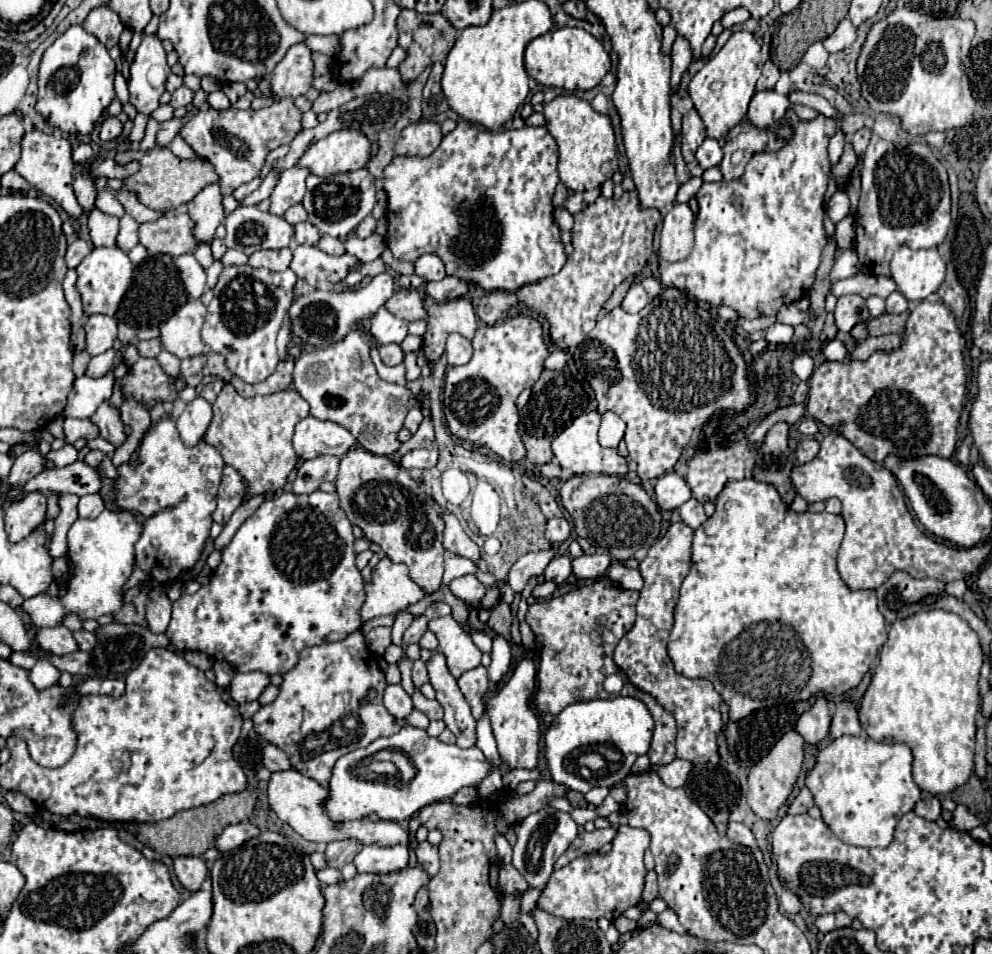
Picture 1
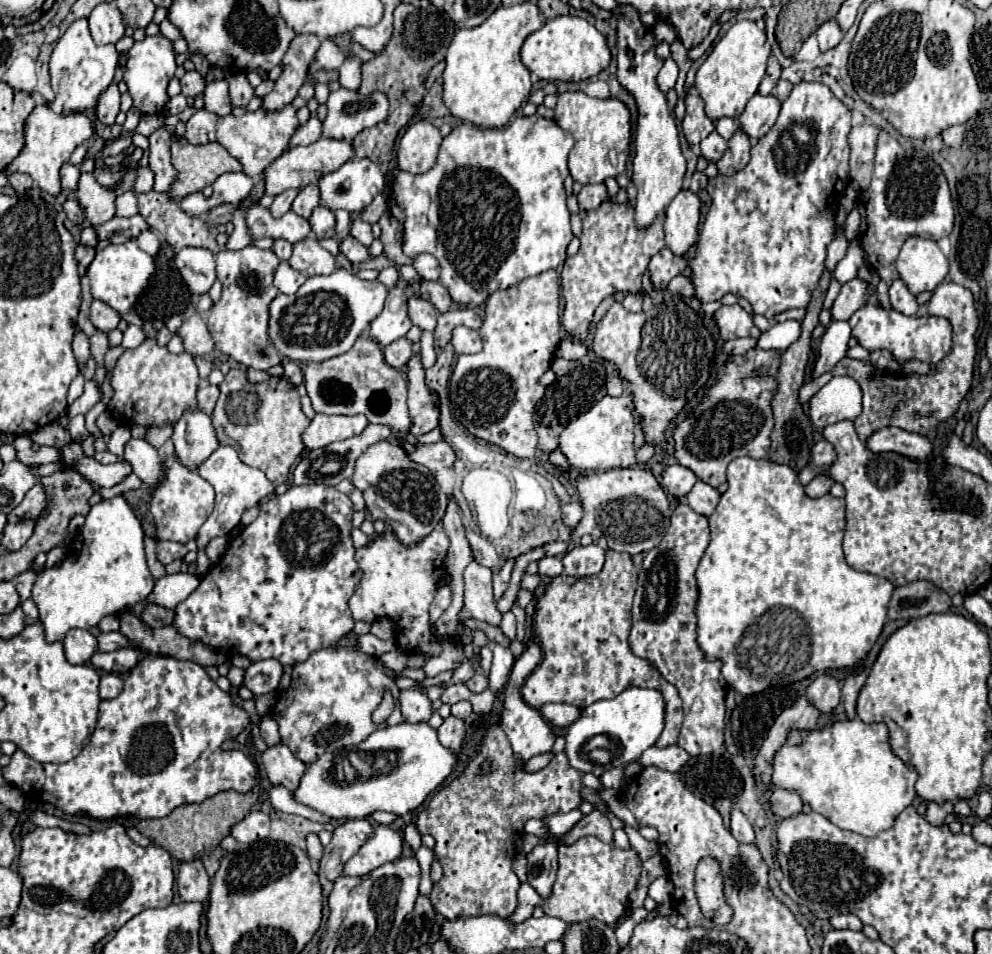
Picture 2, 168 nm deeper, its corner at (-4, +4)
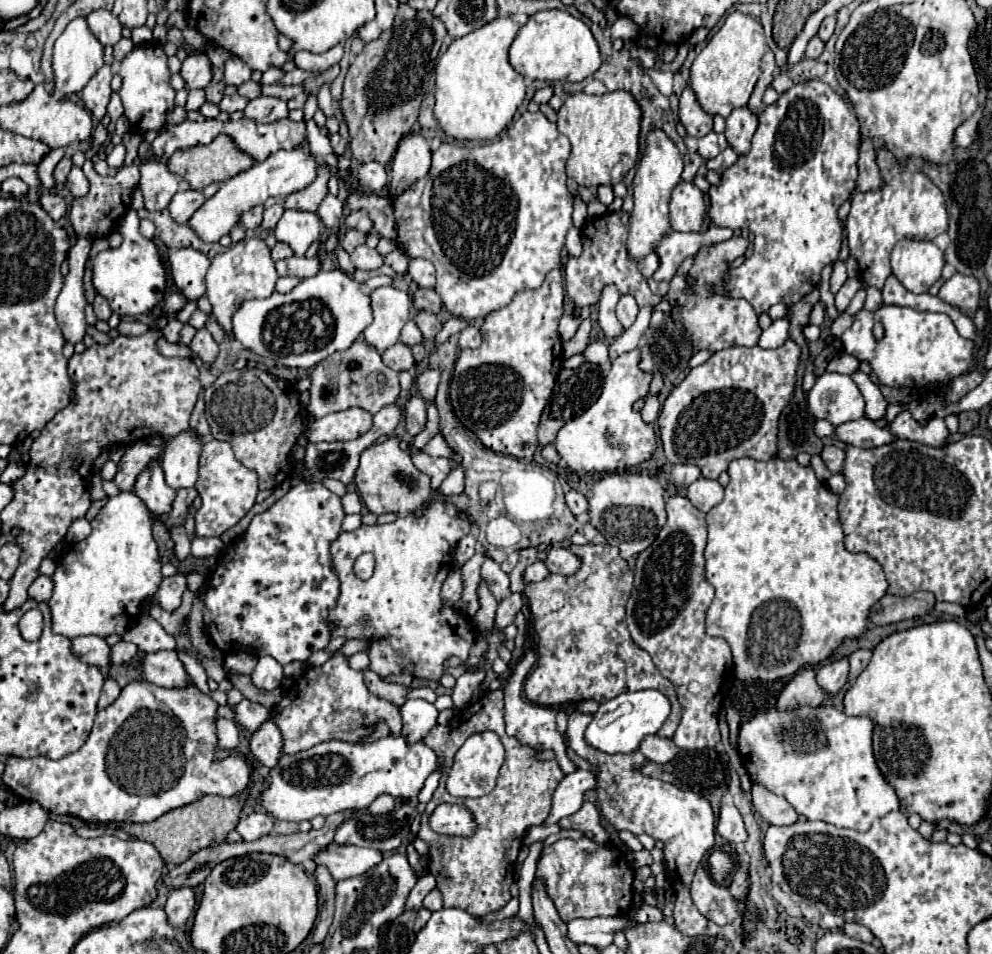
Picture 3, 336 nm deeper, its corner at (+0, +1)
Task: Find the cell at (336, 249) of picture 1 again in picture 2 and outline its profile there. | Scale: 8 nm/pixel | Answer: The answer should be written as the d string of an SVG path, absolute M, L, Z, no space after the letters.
M346 238L340 242L340 250L344 252L344 256L352 262L352 264L362 264L362 262L368 262L372 258L372 254L368 252L366 246L362 246L360 242L356 242L354 238Z

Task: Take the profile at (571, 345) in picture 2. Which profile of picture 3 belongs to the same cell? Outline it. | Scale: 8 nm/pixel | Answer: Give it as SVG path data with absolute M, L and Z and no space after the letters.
M594 341L590 343L586 349L584 349L584 359L588 363L596 363L596 365L602 365L608 361L608 345L602 343L602 341Z

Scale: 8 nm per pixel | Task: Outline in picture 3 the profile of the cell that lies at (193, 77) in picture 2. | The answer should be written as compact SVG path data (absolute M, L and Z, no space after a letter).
M188 55L180 69L182 79L186 81L186 89L204 89L212 79L210 61L206 55Z

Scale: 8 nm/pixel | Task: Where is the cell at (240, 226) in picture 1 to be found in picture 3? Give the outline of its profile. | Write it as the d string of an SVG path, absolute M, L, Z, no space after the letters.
M284 211L282 219L274 229L274 237L292 247L292 251L302 257L312 241L320 237L320 219L316 213L300 213L300 211Z

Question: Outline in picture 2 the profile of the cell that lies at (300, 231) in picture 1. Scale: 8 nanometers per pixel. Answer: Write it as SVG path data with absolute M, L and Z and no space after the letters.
M316 206L310 218L312 232L316 238L334 238L336 236L336 216L326 206Z

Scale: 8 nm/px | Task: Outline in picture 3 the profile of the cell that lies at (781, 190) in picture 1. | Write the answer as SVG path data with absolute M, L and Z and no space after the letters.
M804 81L782 93L774 105L768 105L760 113L760 125L754 133L750 153L738 157L738 161L722 173L720 185L710 187L710 223L714 227L728 227L732 231L748 229L754 233L752 259L730 269L724 287L734 299L746 299L756 315L768 313L776 303L794 305L802 301L820 283L822 269L838 259L842 225L836 211L856 189L858 143L860 125L848 103L824 81Z

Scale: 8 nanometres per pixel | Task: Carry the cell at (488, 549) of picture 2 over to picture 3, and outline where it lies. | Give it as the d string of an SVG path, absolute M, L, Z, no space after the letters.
M486 557L484 565L482 565L482 579L486 581L488 589L492 591L492 595L496 597L496 601L502 601L504 597L510 595L510 581L508 575L500 569L500 565L496 561L492 561L490 557Z

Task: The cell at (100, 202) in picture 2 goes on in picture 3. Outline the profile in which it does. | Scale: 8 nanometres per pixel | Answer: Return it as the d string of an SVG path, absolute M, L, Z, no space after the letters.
M72 167L68 181L66 181L66 189L72 193L72 197L84 197L88 193L88 179L84 177L80 167Z

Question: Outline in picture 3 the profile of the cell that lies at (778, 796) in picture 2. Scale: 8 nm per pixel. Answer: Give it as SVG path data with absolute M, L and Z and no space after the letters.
M756 781L752 783L752 803L760 817L770 825L792 825L798 819L798 813L784 797L770 793Z

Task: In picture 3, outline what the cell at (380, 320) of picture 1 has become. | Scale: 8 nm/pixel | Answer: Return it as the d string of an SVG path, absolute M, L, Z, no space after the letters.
M380 287L370 293L374 321L364 329L364 339L368 345L380 353L400 339L400 331L410 315L412 299L406 291L396 287Z

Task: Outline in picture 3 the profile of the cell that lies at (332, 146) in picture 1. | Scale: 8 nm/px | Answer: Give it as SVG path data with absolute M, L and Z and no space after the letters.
M298 147L298 149L292 149L292 151L274 153L266 161L256 163L248 171L242 171L240 175L222 183L218 193L214 197L206 199L206 203L192 215L188 225L192 225L192 229L200 235L202 241L214 243L220 237L228 235L234 225L238 225L240 215L244 211L256 207L256 205L262 205L268 197L288 197L294 191L302 191L314 179L316 179L316 159L306 149Z

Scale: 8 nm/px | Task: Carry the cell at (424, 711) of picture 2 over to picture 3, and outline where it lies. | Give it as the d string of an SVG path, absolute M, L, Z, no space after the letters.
M408 699L402 707L402 731L408 733L408 741L422 741L426 733L436 725L438 711L424 699Z

